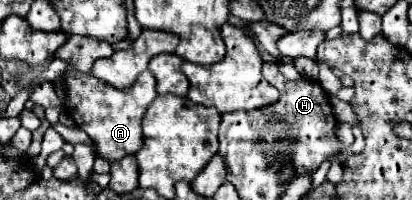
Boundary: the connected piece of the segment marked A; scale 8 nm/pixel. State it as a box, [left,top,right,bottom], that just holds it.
[66,70,156,162]

